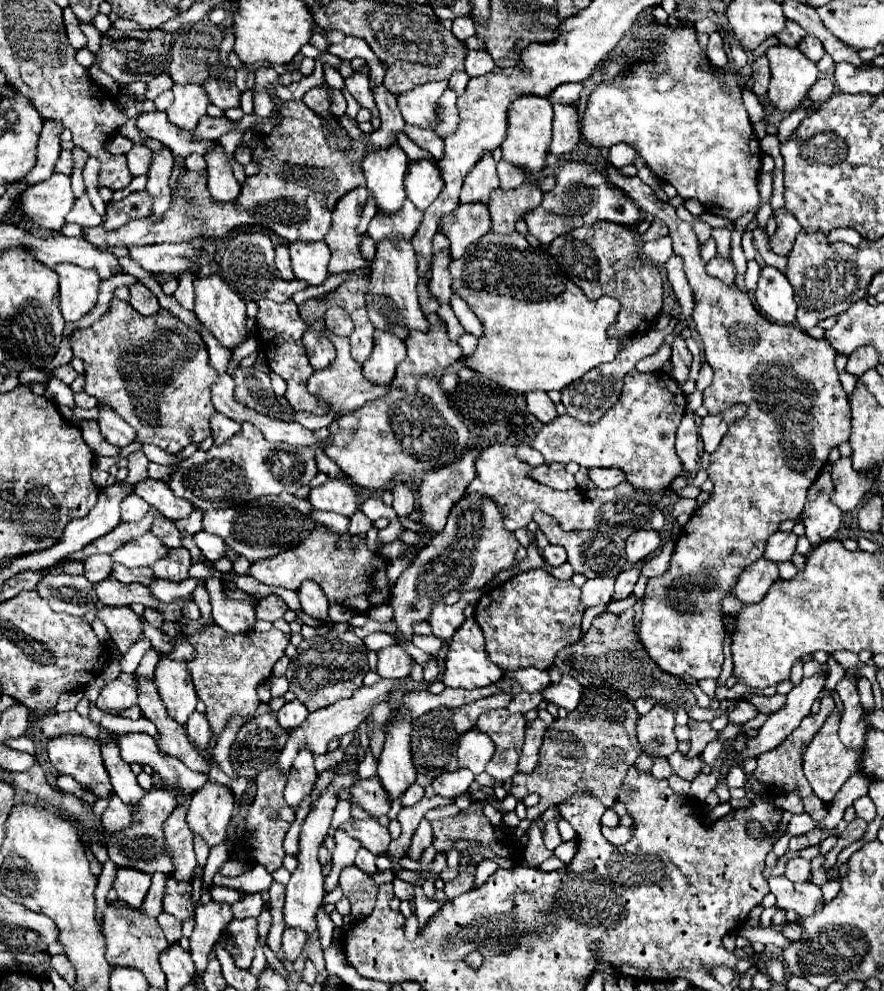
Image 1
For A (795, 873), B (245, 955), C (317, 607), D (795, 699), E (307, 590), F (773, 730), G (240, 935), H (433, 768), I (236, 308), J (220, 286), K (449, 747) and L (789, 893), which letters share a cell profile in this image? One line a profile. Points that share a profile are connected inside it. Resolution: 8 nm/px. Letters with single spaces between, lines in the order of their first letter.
A
B G
C E
D F
H K
I J
L

